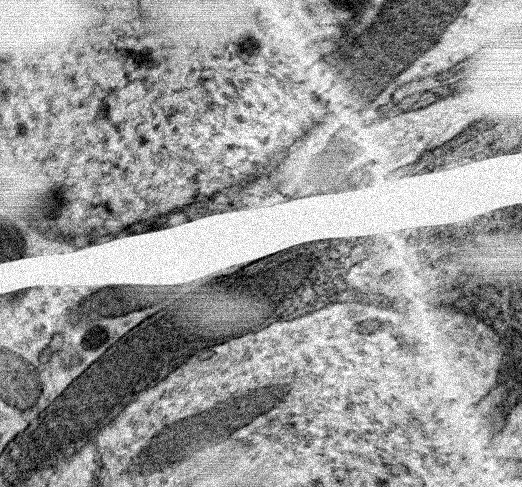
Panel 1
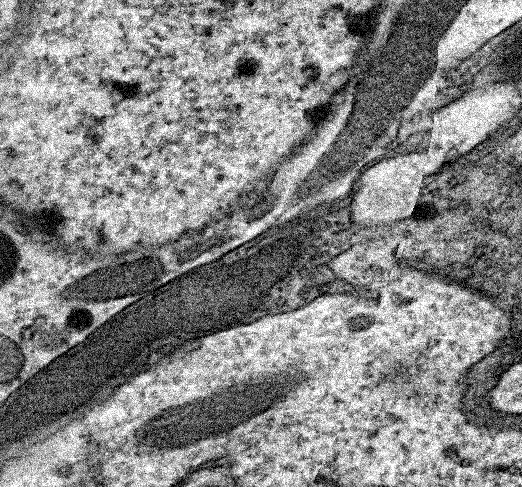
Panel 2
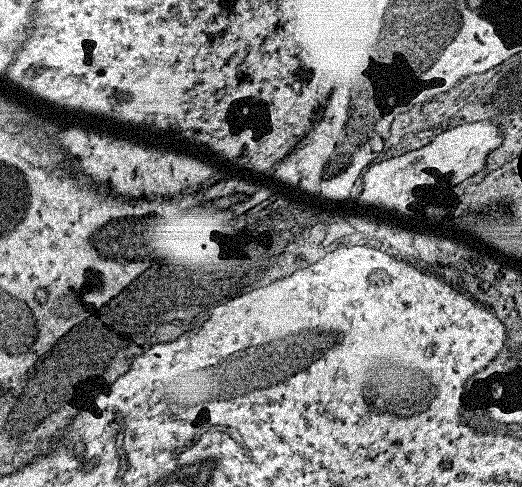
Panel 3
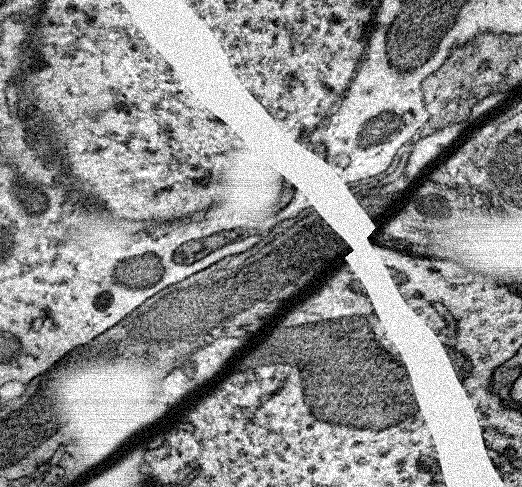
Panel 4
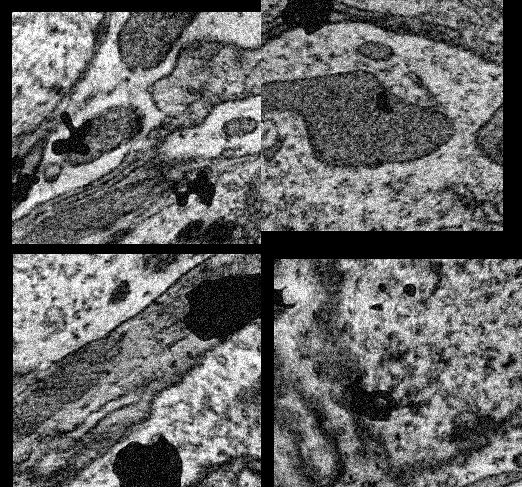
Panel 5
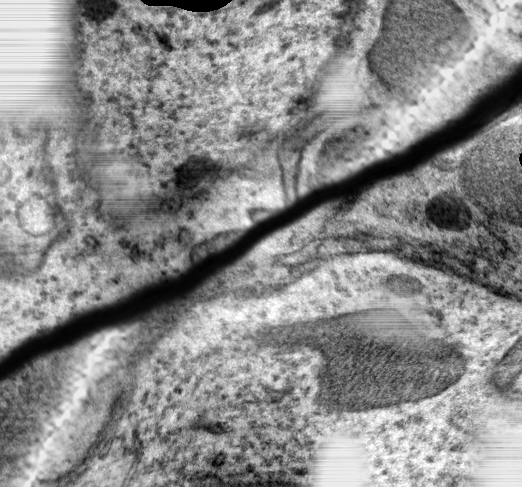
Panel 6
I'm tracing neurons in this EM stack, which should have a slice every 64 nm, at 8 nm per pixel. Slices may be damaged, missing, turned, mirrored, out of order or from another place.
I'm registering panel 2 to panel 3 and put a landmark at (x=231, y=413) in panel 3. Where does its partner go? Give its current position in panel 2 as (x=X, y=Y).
(x=221, y=447)

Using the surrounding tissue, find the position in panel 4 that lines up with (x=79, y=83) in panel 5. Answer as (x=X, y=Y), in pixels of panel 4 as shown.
(x=347, y=80)

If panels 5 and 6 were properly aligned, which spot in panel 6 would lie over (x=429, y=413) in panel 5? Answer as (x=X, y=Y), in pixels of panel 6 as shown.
(x=153, y=162)

